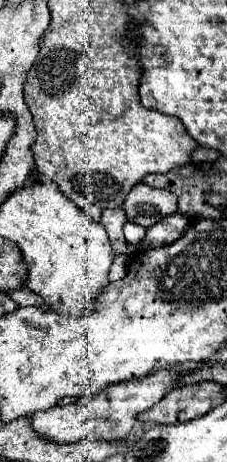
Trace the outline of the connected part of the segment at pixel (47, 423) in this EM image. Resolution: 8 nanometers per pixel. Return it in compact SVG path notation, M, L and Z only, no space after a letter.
M187 363L187 365L175 365L169 369L155 369L151 375L135 379L135 381L123 381L117 385L109 385L107 389L81 397L71 405L65 407L51 407L49 411L39 411L27 415L27 421L31 423L31 429L53 443L75 443L81 439L95 439L95 441L107 441L115 443L127 437L131 431L131 421L135 419L137 413L153 407L167 391L177 387L177 377L179 373L193 371L201 367L201 363Z

